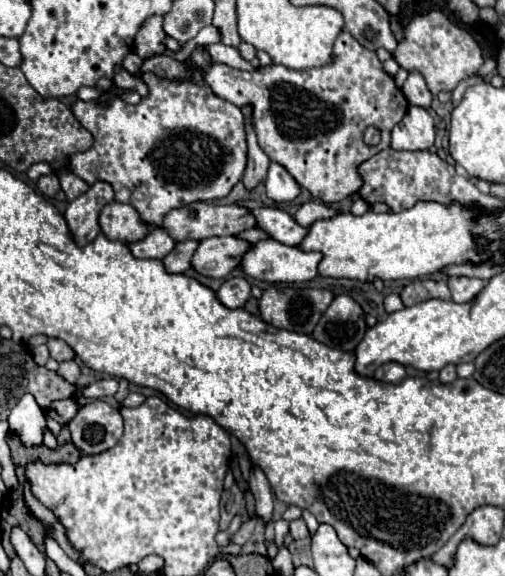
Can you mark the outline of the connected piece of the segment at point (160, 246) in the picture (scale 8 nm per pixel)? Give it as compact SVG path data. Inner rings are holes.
M152 228L148 238L144 238L142 242L130 244L130 250L136 258L158 258L158 260L162 260L164 256L168 256L174 250L174 246L176 246L176 242L166 230Z

